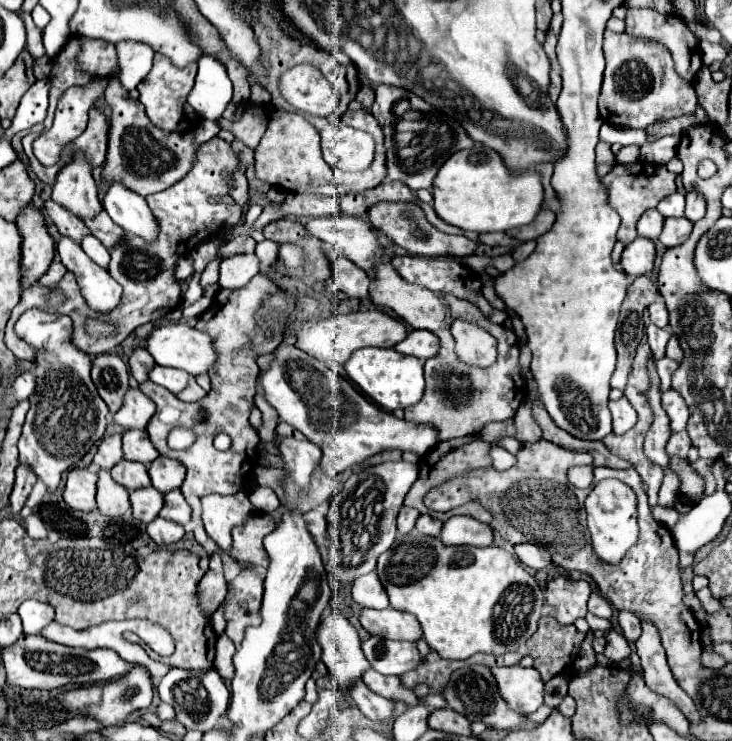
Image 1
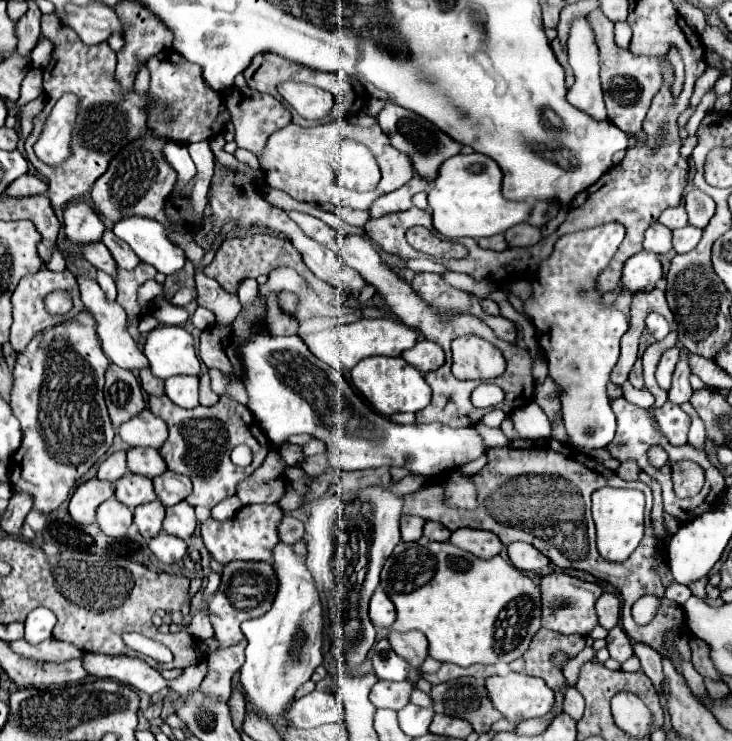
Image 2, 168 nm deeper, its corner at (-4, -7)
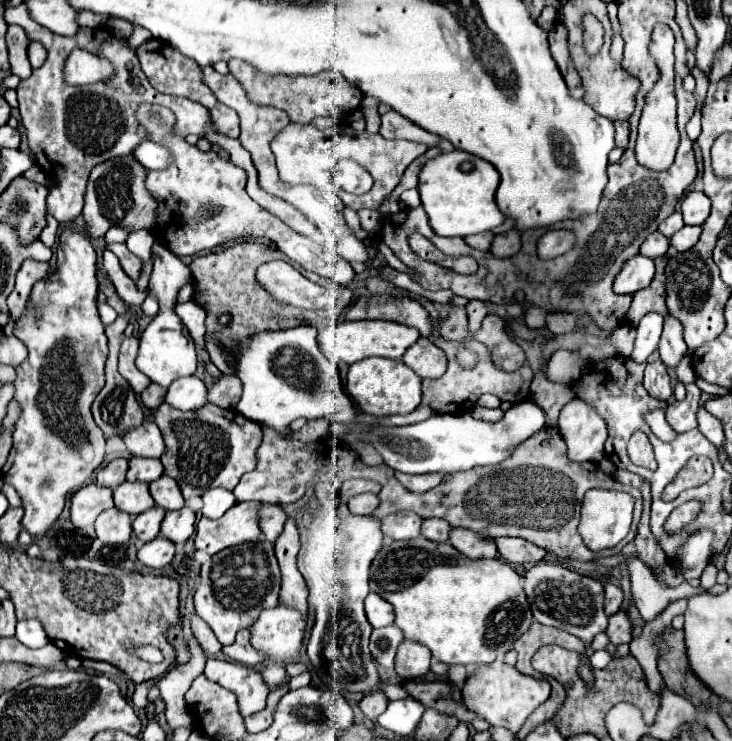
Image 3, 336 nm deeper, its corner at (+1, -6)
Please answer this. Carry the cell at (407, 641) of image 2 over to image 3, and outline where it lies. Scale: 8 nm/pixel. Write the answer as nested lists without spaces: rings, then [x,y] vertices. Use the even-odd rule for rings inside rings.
[[[403,641],[397,657],[395,657],[395,671],[403,679],[415,679],[415,677],[425,677],[431,667],[431,651],[423,647],[417,641]]]

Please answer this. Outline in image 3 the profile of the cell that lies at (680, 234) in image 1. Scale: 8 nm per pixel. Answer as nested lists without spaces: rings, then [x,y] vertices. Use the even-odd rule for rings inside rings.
[[[685,225],[669,241],[671,241],[671,245],[677,251],[687,251],[687,249],[691,249],[699,241],[699,235],[701,235],[701,227],[689,227],[689,225]]]

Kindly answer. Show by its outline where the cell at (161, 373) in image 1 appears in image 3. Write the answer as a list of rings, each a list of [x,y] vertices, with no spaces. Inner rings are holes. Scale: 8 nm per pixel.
[[[191,375],[191,377],[181,377],[177,381],[173,381],[167,389],[167,399],[169,405],[173,405],[175,409],[181,411],[193,411],[193,409],[201,409],[205,407],[207,401],[207,387],[205,383]]]

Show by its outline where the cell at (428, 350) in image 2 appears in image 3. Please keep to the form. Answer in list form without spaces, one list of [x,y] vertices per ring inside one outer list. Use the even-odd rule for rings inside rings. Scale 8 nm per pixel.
[[[419,337],[415,345],[407,349],[407,353],[403,355],[403,361],[423,379],[437,379],[447,369],[445,353],[427,337]]]

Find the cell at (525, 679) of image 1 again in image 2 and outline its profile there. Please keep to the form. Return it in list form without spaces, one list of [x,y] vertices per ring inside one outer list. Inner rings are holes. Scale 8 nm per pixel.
[[[510,672],[506,676],[490,676],[486,688],[494,702],[494,708],[504,714],[506,720],[520,722],[546,714],[554,704],[554,692],[542,678]]]

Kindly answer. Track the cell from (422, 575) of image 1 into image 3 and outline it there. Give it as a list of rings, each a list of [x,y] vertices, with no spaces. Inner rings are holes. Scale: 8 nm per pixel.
[[[415,537],[415,539],[409,539],[409,541],[393,541],[389,547],[383,547],[377,557],[373,559],[371,563],[371,575],[369,575],[369,587],[373,593],[381,595],[385,601],[389,601],[395,609],[395,625],[405,633],[405,639],[411,639],[411,641],[417,641],[425,647],[431,649],[433,657],[441,663],[447,663],[447,665],[469,665],[469,663],[493,663],[495,659],[503,657],[509,649],[513,649],[513,643],[531,627],[533,623],[533,615],[531,615],[531,609],[529,609],[529,603],[527,603],[527,597],[525,597],[525,591],[523,591],[523,581],[519,577],[519,573],[515,569],[511,569],[505,561],[501,559],[467,559],[463,553],[459,553],[455,547],[451,547],[449,543],[433,543],[429,539],[423,539],[423,537]]]

